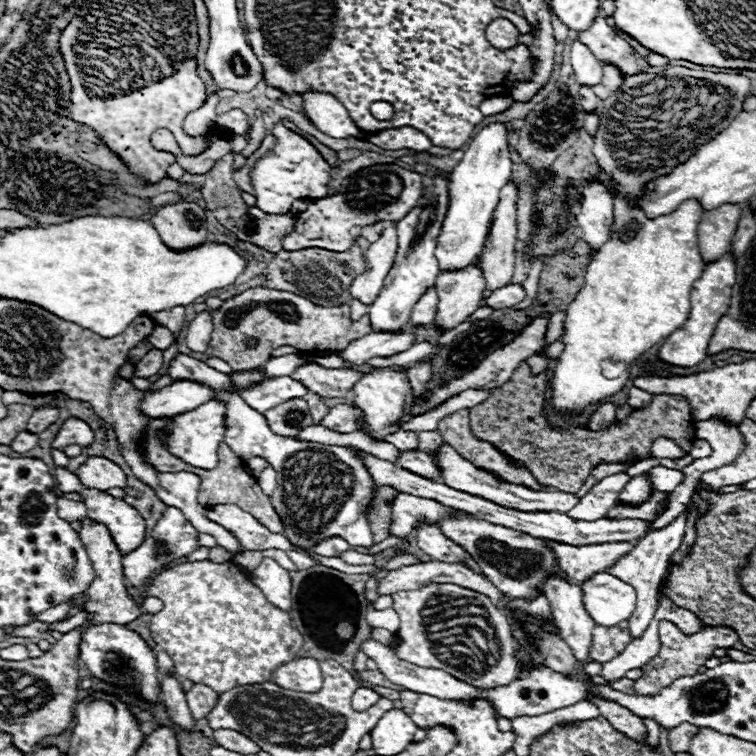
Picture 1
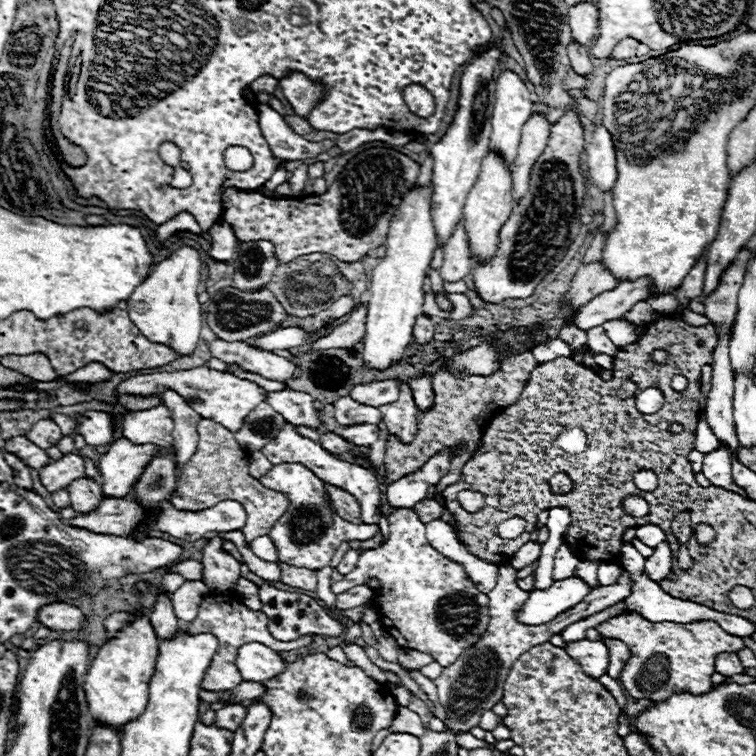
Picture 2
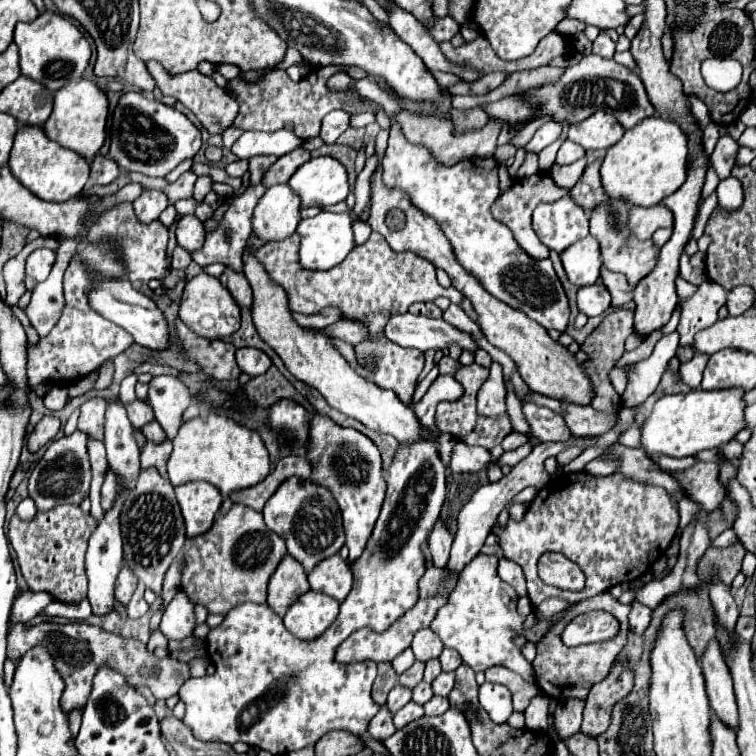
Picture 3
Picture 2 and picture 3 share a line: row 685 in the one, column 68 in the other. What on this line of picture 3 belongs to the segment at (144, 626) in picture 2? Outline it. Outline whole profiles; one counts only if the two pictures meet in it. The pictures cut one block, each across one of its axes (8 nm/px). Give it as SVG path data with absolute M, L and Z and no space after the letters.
M88 80L72 82L54 94L54 110L44 124L44 132L50 140L58 142L60 146L78 152L86 160L92 160L106 140L106 116L108 116L106 94L94 82Z

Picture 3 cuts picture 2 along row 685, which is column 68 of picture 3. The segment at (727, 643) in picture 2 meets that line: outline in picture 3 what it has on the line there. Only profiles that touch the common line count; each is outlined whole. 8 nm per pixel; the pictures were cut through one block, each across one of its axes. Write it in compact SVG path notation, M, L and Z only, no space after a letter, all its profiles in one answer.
M18 622L8 626L8 660L16 664L28 650L32 650L32 646L44 646L54 658L54 666L66 684L60 698L60 708L64 712L84 708L84 702L88 702L88 694L92 692L92 678L96 676L96 670L100 670L100 666L112 666L112 670L124 674L126 682L132 688L148 686L158 700L166 700L178 694L180 686L190 678L186 662L174 660L170 656L160 660L154 654L150 654L144 644L120 638L102 630L100 626L90 626L86 622L42 622L30 628L24 622Z

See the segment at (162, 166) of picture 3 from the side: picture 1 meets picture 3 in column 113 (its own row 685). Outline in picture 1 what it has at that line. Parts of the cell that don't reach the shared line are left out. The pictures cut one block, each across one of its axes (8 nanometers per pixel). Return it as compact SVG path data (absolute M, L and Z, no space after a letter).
M110 622L88 626L80 638L78 658L92 672L92 676L108 680L114 686L124 686L126 690L142 696L144 700L154 702L160 694L158 684L160 674L156 670L156 656L148 648L148 644L140 638L140 634L134 630L126 630L124 626Z

